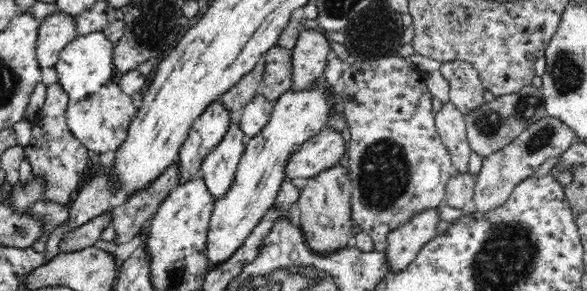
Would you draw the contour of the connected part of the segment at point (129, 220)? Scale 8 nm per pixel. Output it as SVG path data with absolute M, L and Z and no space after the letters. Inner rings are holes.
M178 160L174 161L174 164L169 166L163 173L157 176L148 186L133 192L130 196L127 196L121 205L112 209L111 225L117 232L117 239L112 242L115 244L125 244L136 238L137 234L141 230L147 227L147 223L152 219L153 215L157 211L160 203L170 194L170 191L178 186Z

